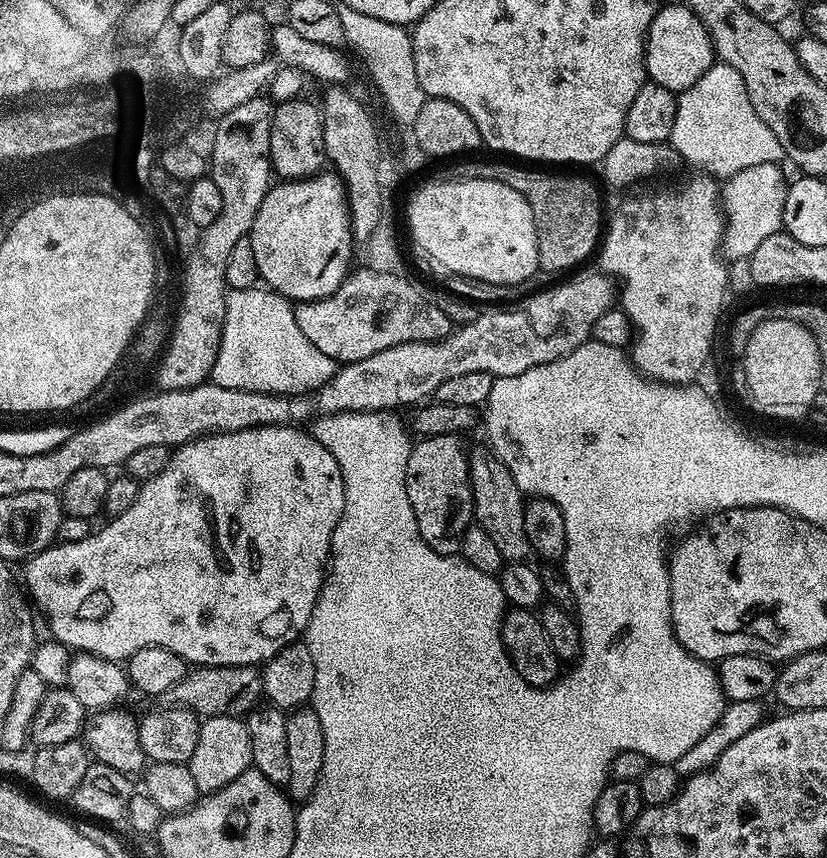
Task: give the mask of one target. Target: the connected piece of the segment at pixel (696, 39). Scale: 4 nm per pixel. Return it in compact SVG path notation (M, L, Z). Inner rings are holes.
M665 3L658 9L654 22L650 22L644 54L644 71L651 83L666 86L666 90L677 94L682 93L694 86L694 82L698 82L698 78L710 70L716 59L706 26L702 26L700 19L685 4Z

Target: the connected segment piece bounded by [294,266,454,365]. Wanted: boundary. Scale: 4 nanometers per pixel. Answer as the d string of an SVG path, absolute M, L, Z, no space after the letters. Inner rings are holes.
M363 266L349 271L343 282L330 294L321 300L305 300L295 305L296 321L302 334L322 350L330 359L341 365L353 364L362 358L370 358L370 354L378 354L390 346L398 346L406 342L426 342L427 340L441 340L454 325L450 318L446 318L438 307L431 304L429 297L420 293L404 276L394 274L380 274L377 270Z

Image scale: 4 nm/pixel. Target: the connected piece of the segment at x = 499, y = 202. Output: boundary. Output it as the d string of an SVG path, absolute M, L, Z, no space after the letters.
M451 178L452 180L436 180L433 184L424 184L412 196L412 201L408 204L408 228L412 231L412 240L433 260L436 264L441 264L445 268L445 273L454 276L464 276L468 280L478 280L482 284L507 284L509 286L524 286L524 283L537 274L539 264L538 234L535 233L534 214L531 213L530 202L518 194L517 190L510 190L510 186L503 185L502 182L493 180L483 180L474 178L473 180L462 180Z

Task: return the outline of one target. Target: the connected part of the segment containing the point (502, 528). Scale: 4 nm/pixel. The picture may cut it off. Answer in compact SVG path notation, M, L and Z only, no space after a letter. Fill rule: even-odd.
M487 447L471 449L468 452L468 469L470 470L470 486L472 487L472 511L475 523L498 545L505 562L524 562L529 559L528 539L524 536L525 493L520 491L518 482L514 482L510 470L495 452Z

